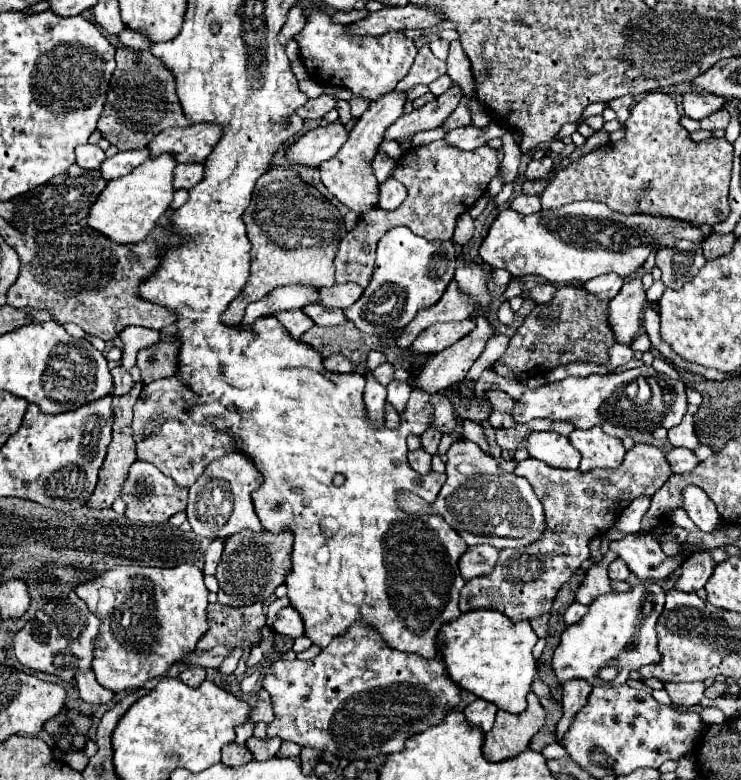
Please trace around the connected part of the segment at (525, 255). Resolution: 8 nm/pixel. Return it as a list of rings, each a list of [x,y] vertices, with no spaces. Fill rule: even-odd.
[[[572,202],[554,210],[540,210],[536,214],[520,214],[512,208],[502,210],[496,220],[490,226],[488,236],[484,238],[478,256],[482,262],[486,262],[492,268],[504,268],[512,274],[512,278],[524,278],[524,276],[542,276],[552,284],[584,284],[600,274],[614,272],[620,278],[632,276],[652,252],[658,252],[662,248],[674,248],[678,240],[690,240],[690,242],[702,242],[704,234],[696,226],[678,226],[674,218],[662,216],[662,214],[618,214],[610,210],[602,202]]]

